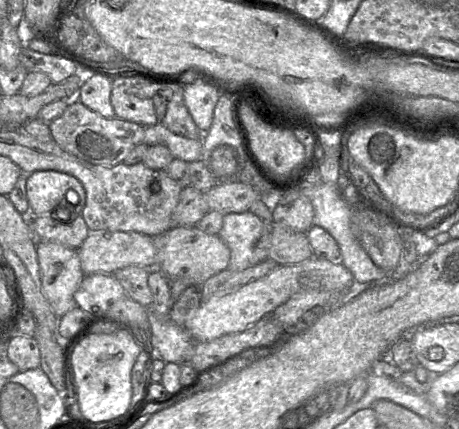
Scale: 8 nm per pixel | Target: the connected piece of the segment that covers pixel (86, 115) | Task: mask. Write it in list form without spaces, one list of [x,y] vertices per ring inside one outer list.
[[[71,100],[64,113],[49,123],[52,140],[64,151],[93,165],[112,167],[124,161],[133,148],[144,140],[143,126],[119,118],[106,119],[79,100]]]

